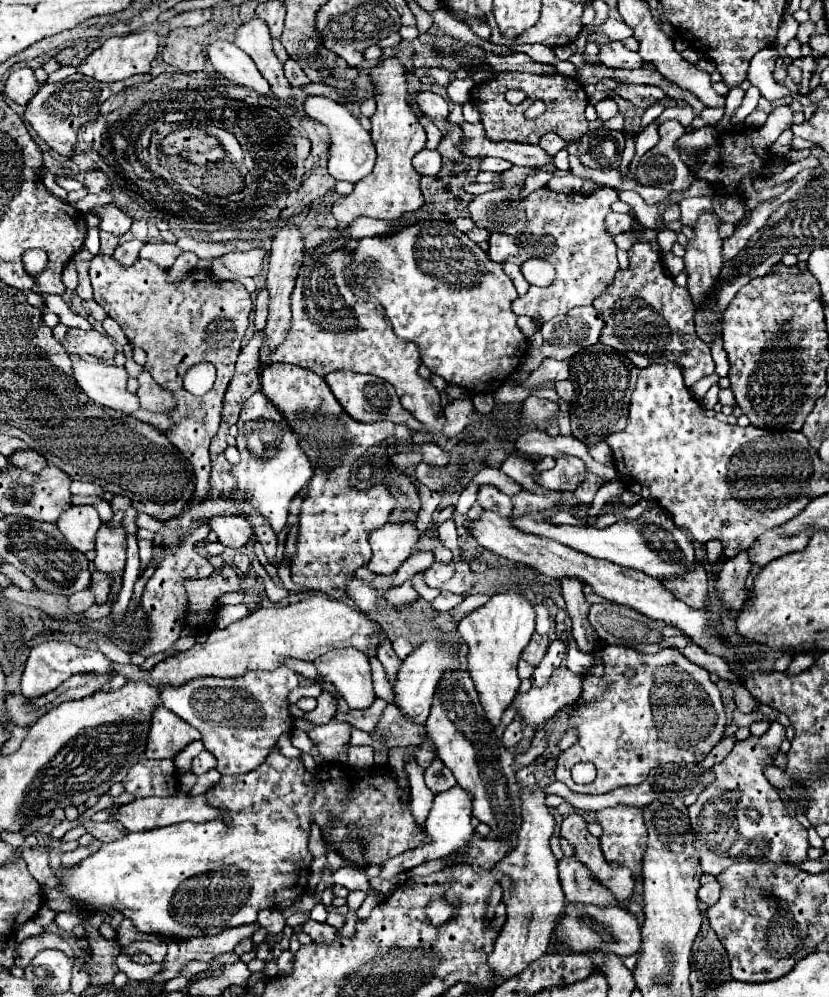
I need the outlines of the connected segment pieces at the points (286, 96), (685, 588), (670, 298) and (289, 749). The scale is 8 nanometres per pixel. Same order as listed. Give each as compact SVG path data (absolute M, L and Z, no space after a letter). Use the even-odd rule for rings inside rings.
M254 16L252 20L240 24L240 28L236 30L234 44L238 48L242 48L254 60L258 72L270 82L274 96L282 98L284 102L290 104L294 90L284 76L282 62L276 58L276 54L272 50L272 36L268 32L266 22L260 20L258 16Z
M700 564L692 574L684 574L684 578L672 578L672 582L664 582L676 598L684 600L690 608L704 610L708 604L708 576Z
M658 242L634 244L628 256L630 266L618 270L612 286L594 302L594 308L604 318L600 342L622 352L638 368L672 360L684 370L690 370L690 386L714 374L710 346L698 338L694 328L694 302L688 290L678 288L666 274Z
M284 733L280 736L277 741L279 751L286 757L300 757L302 752L295 748L289 739L290 737L288 733Z

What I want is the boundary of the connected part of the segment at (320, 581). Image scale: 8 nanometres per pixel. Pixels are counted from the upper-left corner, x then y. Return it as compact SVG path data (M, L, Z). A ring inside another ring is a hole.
M274 362L274 364L270 364L270 366L266 366L264 368L264 372L262 372L262 394L282 412L282 416L284 416L284 420L286 420L286 424L288 424L288 428L294 432L294 434L298 434L298 438L300 438L300 448L302 448L302 452L304 454L308 454L308 460L312 462L312 468L314 468L314 476L312 476L312 480L310 480L310 484L306 486L306 490L304 490L304 494L300 496L300 500L302 500L302 506L300 506L300 514L298 514L298 538L296 538L296 554L292 556L292 582L294 584L298 584L298 586L304 586L304 588L310 588L310 590L320 590L320 592L324 592L324 594L328 594L328 596L332 596L332 598L342 598L344 596L344 582L360 568L360 566L364 566L364 564L368 564L370 562L370 556L372 556L372 550L370 550L370 546L368 546L368 534L376 528L376 526L382 526L388 518L390 518L390 514L392 514L392 510L394 510L394 504L396 504L396 498L394 498L394 494L384 486L384 484L374 484L372 488L364 488L364 490L356 490L352 484L350 484L350 476L352 476L352 468L354 468L354 462L358 462L360 458L364 458L364 456L368 456L370 452L378 452L380 448L382 448L382 444L394 434L394 424L392 422L388 422L388 420L382 420L382 422L358 422L358 420L354 420L342 406L340 406L340 402L336 400L336 396L332 394L332 390L326 386L326 382L324 382L324 378L322 376L318 376L318 374L312 374L312 370L304 370L304 368L300 368L300 366L292 366L292 364L284 364L284 362Z

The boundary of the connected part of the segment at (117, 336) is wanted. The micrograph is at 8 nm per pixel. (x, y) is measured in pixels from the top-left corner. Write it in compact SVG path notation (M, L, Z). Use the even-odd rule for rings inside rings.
M106 318L106 320L102 322L102 328L104 328L104 332L106 332L112 340L116 340L118 344L122 344L122 346L128 344L128 338L124 336L124 332L120 330L120 326L118 326L112 318Z

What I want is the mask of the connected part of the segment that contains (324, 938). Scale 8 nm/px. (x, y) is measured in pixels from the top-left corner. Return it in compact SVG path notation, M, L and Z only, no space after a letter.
M308 920L306 924L302 924L302 930L318 944L324 944L324 942L332 942L332 938L336 938L336 928L332 928L330 924L322 924L322 922L314 922L314 920Z

